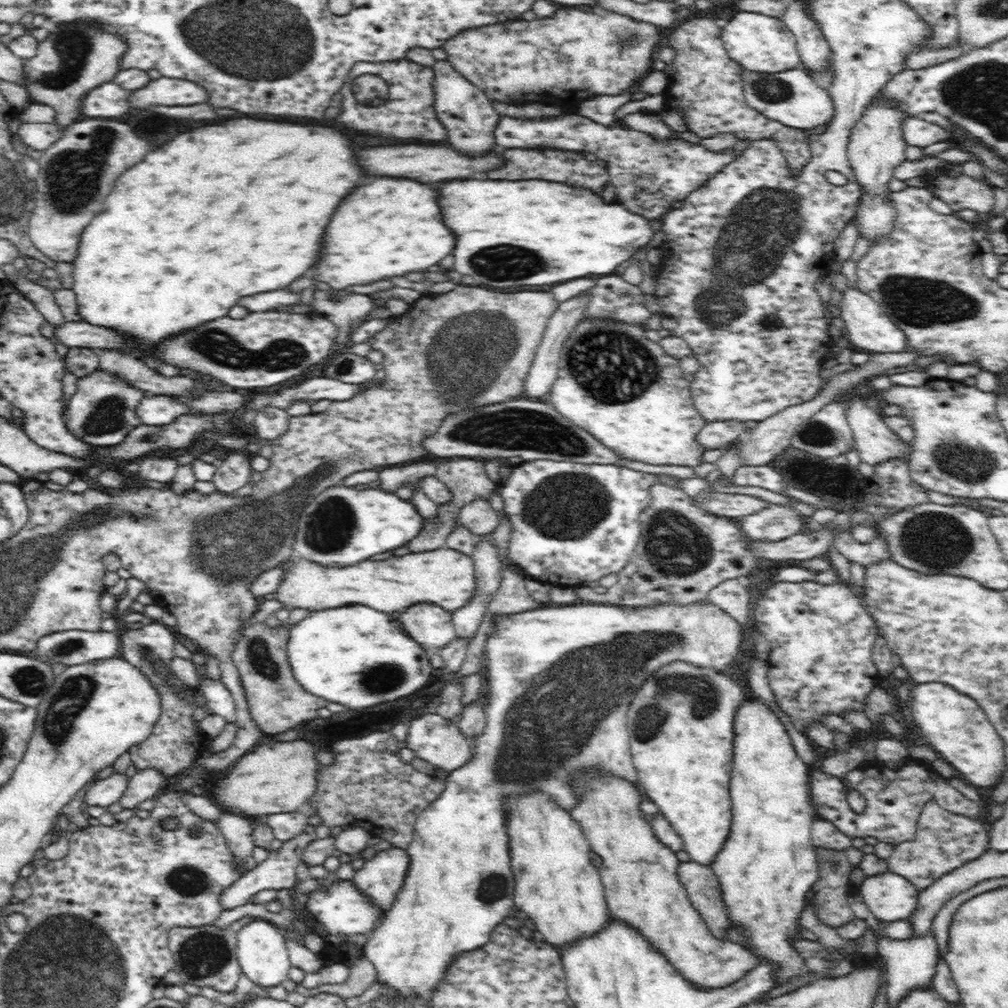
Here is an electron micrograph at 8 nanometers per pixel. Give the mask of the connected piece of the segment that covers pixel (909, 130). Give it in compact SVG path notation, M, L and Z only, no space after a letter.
M912 117L904 120L902 129L904 129L906 144L923 147L934 146L937 142L948 139L953 134L952 131L940 124L932 124L932 122Z

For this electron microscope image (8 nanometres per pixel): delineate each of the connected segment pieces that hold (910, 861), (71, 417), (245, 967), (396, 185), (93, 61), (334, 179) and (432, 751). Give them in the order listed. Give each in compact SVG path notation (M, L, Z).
M930 801L924 806L918 818L915 835L894 846L892 854L886 860L892 872L906 877L916 889L924 890L941 876L976 860L986 850L988 850L988 833L978 820L948 812L940 808L939 804Z
M96 369L94 373L79 377L76 391L64 401L66 427L93 447L122 443L130 431L142 424L136 413L142 398L145 398L144 390L128 387L112 375L99 373Z
M255 919L237 932L237 959L243 972L252 982L270 988L288 980L292 968L287 948L284 944L283 930L272 923Z
M374 178L370 184L362 184L362 188L338 208L338 216L334 216L334 224L330 224L330 236L326 236L326 260L314 268L312 278L344 292L348 286L404 276L436 264L452 252L454 236L444 228L434 198L436 192L432 188L404 178Z
M74 22L74 24L56 25L50 28L49 36L44 41L39 42L36 56L25 59L25 76L29 80L25 84L26 92L37 103L54 108L56 111L55 124L61 128L67 128L81 119L81 112L79 111L83 106L84 96L94 87L110 83L110 80L114 79L122 70L118 67L118 62L120 62L124 52L126 52L126 42L118 39L118 37L101 32L93 24L84 24L83 22L76 24Z
M240 118L240 120L228 120L226 124L204 126L186 134L178 134L174 140L170 140L162 148L152 150L150 156L146 156L146 160L138 162L134 168L130 168L130 172L124 172L114 182L110 196L106 196L104 210L98 212L98 216L90 222L90 228L86 228L86 232L84 230L81 232L82 238L80 238L77 256L71 260L73 278L71 289L75 294L78 319L92 326L116 329L118 333L126 337L134 337L134 348L130 352L119 350L122 354L134 355L145 364L146 368L160 372L160 376L166 378L180 376L180 368L161 362L155 356L157 346L164 339L226 316L228 310L236 306L238 300L244 296L284 288L310 268L310 264L314 262L318 254L322 230L328 224L338 200L350 188L362 184L364 180L362 172L352 164L350 154L352 154L350 142L344 138L344 134L332 128L324 128L324 126L300 126L300 124Z
M424 713L411 721L406 738L407 747L448 772L460 768L470 760L472 742L464 738L456 723L436 713Z

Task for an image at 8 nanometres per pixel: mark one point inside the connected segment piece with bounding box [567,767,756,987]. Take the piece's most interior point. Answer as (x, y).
(642, 889)

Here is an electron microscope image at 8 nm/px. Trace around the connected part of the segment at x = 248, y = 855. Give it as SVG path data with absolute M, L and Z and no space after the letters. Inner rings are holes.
M226 811L226 813L220 814L217 825L225 836L230 852L233 852L233 856L236 856L237 860L252 859L252 850L255 846L253 829L246 816L241 815L240 817L234 812Z

